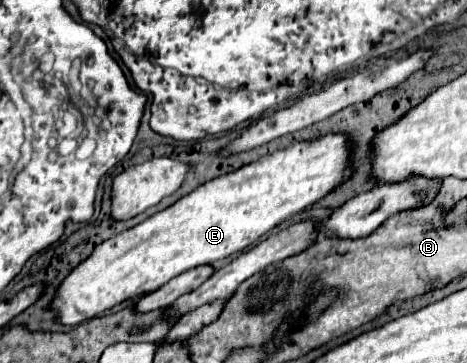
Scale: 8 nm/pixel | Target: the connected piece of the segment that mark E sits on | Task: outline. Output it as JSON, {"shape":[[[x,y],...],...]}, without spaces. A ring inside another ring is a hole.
{"shape":[[[327,134],[327,138],[317,138],[315,142],[295,142],[289,148],[277,150],[273,154],[265,154],[259,160],[245,164],[235,172],[217,176],[197,186],[193,192],[179,198],[173,206],[101,242],[91,252],[91,256],[85,258],[79,266],[75,266],[69,272],[69,276],[57,286],[55,296],[49,304],[49,310],[57,316],[61,324],[77,326],[125,300],[135,300],[141,294],[155,292],[159,286],[183,274],[185,270],[191,270],[201,264],[213,264],[235,252],[245,250],[249,244],[259,240],[263,234],[271,232],[281,222],[289,220],[293,214],[321,200],[335,186],[339,186],[347,176],[351,176],[347,146],[343,146],[343,138],[335,138],[335,134]]]}

